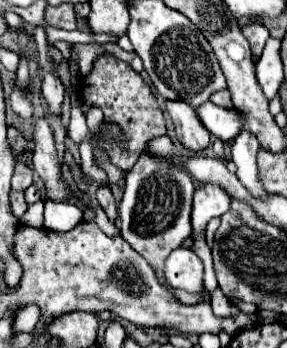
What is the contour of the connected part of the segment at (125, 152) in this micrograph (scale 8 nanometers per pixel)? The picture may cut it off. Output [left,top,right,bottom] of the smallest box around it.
[78,53,166,171]

